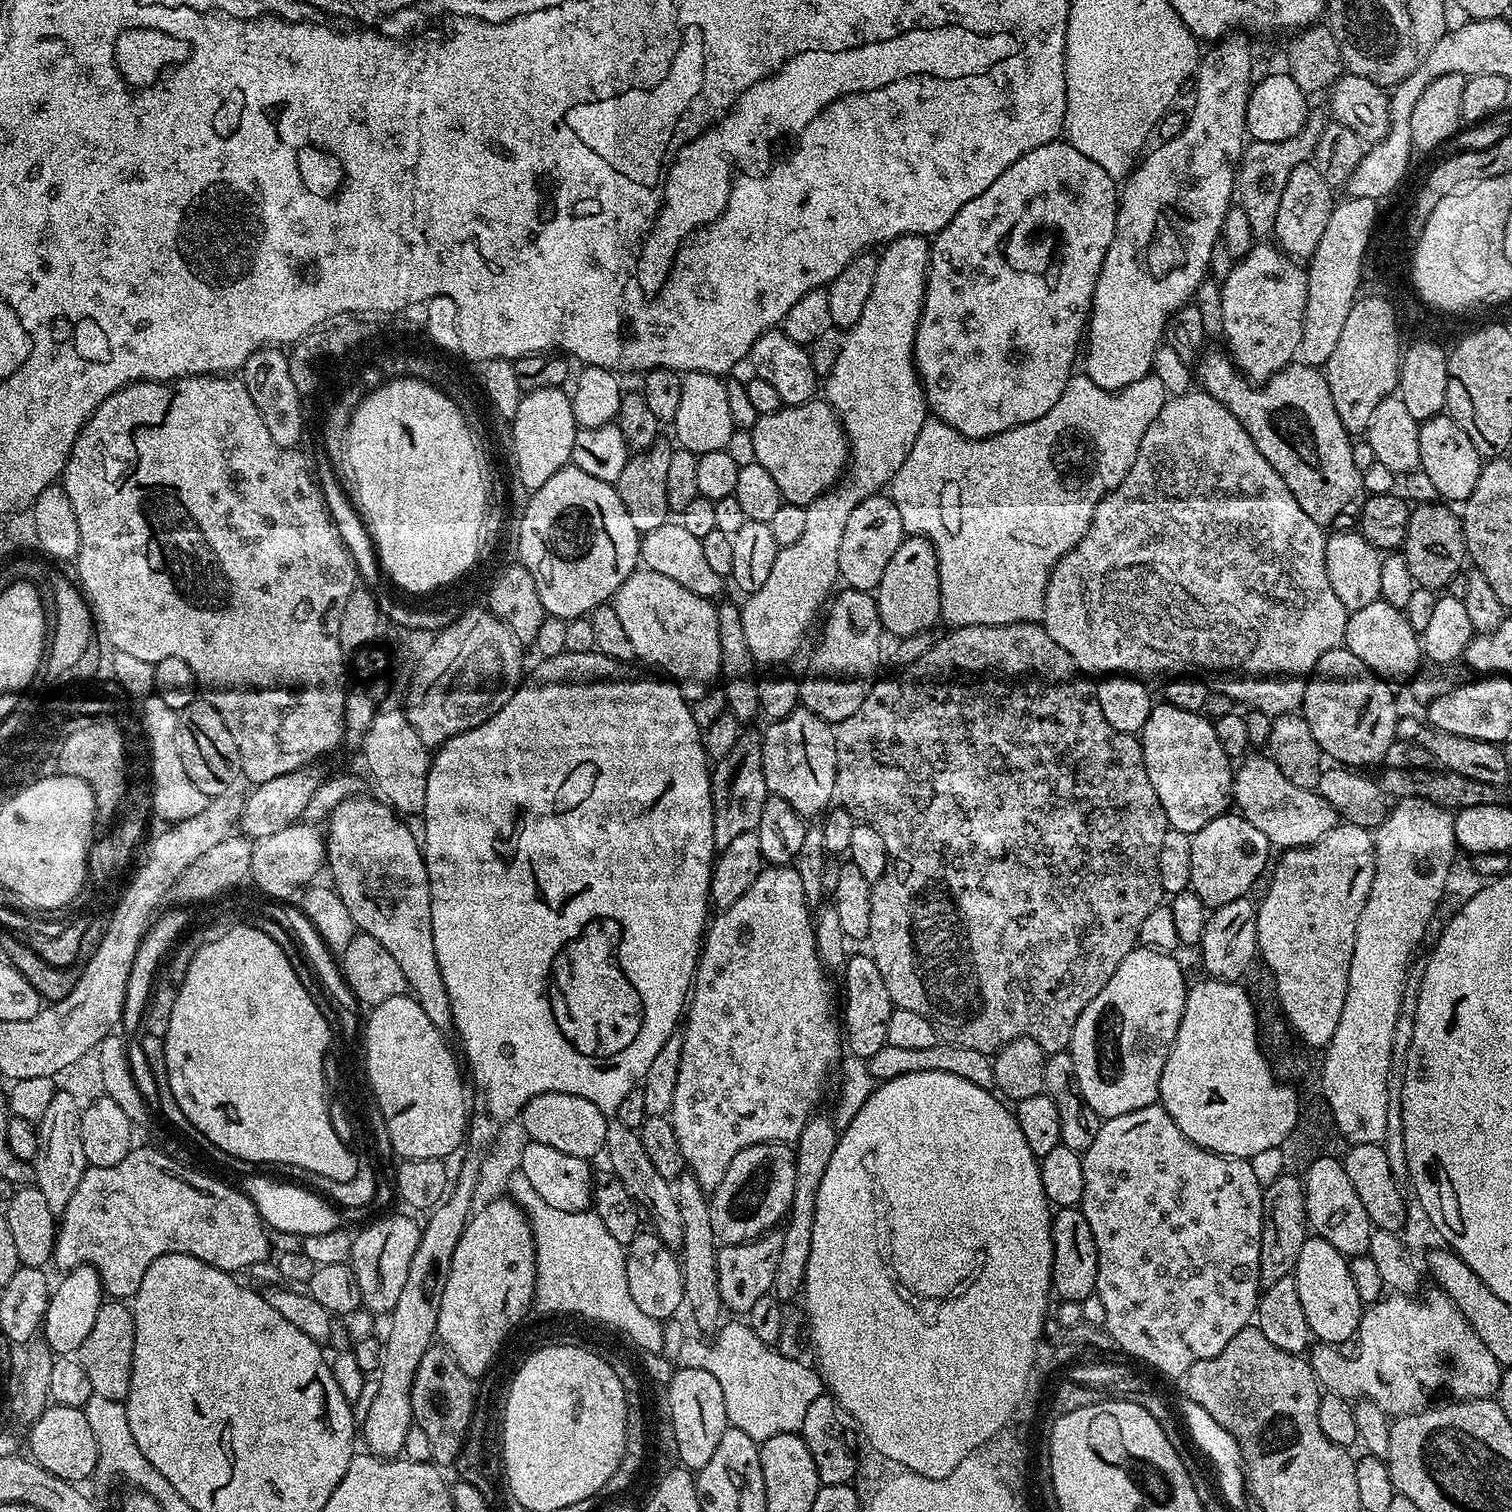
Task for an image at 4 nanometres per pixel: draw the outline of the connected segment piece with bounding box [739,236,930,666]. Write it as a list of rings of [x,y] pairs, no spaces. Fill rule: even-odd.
[[[897,236],[895,240],[888,241],[881,251],[884,253],[879,253],[876,261],[874,290],[870,290],[870,298],[866,298],[862,316],[853,328],[847,329],[842,354],[838,354],[834,370],[830,370],[823,381],[823,395],[828,405],[836,411],[836,417],[848,438],[850,459],[843,479],[806,505],[806,530],[798,542],[777,551],[774,567],[770,569],[765,584],[758,586],[756,592],[747,593],[745,600],[748,601],[739,605],[743,633],[757,665],[780,664],[799,650],[816,611],[825,607],[840,580],[838,549],[842,547],[842,529],[846,527],[850,513],[854,511],[854,506],[858,506],[858,502],[877,495],[891,485],[894,474],[898,474],[902,462],[906,462],[906,454],[910,454],[910,446],[914,446],[914,438],[918,438],[918,430],[922,430],[925,420],[929,419],[928,401],[924,398],[916,361],[912,358],[916,326],[924,305],[929,251],[930,240],[927,236]]]

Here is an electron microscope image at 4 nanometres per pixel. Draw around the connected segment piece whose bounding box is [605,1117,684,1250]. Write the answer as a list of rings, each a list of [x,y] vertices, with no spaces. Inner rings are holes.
[[[609,1117],[605,1151],[610,1162],[608,1164],[609,1169],[615,1173],[630,1194],[635,1197],[636,1203],[640,1205],[641,1209],[647,1215],[649,1212],[653,1224],[651,1224],[651,1227],[656,1236],[662,1238],[664,1244],[669,1248],[679,1249],[684,1236],[680,1207],[678,1207],[678,1202],[674,1198],[670,1181],[658,1173],[658,1170],[651,1164],[650,1158],[647,1157],[639,1133],[635,1129],[628,1128],[620,1119]]]

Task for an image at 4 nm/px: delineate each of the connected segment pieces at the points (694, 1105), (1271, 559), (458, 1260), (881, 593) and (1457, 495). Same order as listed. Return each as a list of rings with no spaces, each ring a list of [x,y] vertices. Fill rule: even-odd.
[[[766,866],[754,878],[754,886],[734,902],[734,906],[717,911],[714,919],[707,925],[706,935],[700,949],[700,963],[696,966],[696,978],[690,989],[690,1003],[686,1008],[686,1019],[682,1024],[682,1054],[678,1065],[677,1086],[670,1119],[674,1134],[678,1134],[678,1146],[682,1150],[686,1168],[692,1172],[705,1190],[715,1190],[726,1175],[726,1170],[734,1158],[746,1146],[771,1144],[773,1142],[796,1142],[811,1120],[820,1099],[824,1096],[824,1083],[828,1071],[837,1067],[842,1056],[842,1028],[838,1023],[838,1012],[832,1009],[832,988],[828,985],[829,973],[820,963],[816,949],[816,929],[813,913],[803,896],[802,881],[792,866]]]
[[[1189,390],[1165,399],[1162,410],[1158,410],[1158,418],[1154,418],[1150,422],[1146,434],[1142,434],[1142,446],[1138,446],[1138,458],[1134,458],[1134,466],[1130,466],[1126,478],[1122,478],[1122,482],[1117,488],[1113,489],[1112,492],[1106,493],[1101,498],[1094,510],[1094,518],[1090,522],[1086,534],[1078,542],[1078,546],[1074,546],[1069,550],[1052,568],[1052,573],[1048,575],[1048,585],[1044,595],[1044,619],[1042,623],[1050,634],[1050,638],[1054,638],[1054,642],[1058,642],[1058,646],[1062,646],[1062,650],[1066,650],[1066,654],[1070,654],[1070,658],[1075,662],[1076,667],[1085,674],[1093,674],[1092,672],[1100,672],[1099,674],[1127,674],[1137,678],[1160,676],[1163,672],[1172,672],[1168,674],[1203,674],[1205,677],[1213,676],[1220,683],[1217,684],[1219,691],[1225,692],[1233,702],[1240,703],[1241,700],[1242,703],[1248,704],[1244,706],[1249,709],[1264,712],[1267,716],[1273,718],[1282,715],[1284,712],[1296,712],[1304,703],[1304,686],[1309,677],[1311,677],[1312,671],[1316,668],[1318,658],[1322,658],[1322,654],[1326,654],[1326,650],[1334,650],[1341,647],[1346,634],[1349,611],[1346,606],[1342,606],[1342,601],[1338,599],[1338,594],[1334,594],[1334,586],[1330,586],[1330,578],[1326,574],[1325,539],[1325,529],[1318,522],[1314,522],[1314,518],[1310,518],[1310,514],[1306,514],[1306,510],[1302,510],[1302,506],[1298,506],[1298,498],[1294,498],[1294,494],[1290,490],[1290,486],[1286,486],[1282,474],[1278,474],[1278,470],[1274,470],[1274,466],[1270,466],[1270,462],[1266,462],[1266,458],[1262,456],[1262,450],[1258,450],[1258,446],[1254,444],[1254,438],[1244,429],[1242,422],[1238,418],[1234,418],[1234,414],[1230,412],[1227,406],[1222,402],[1218,402],[1218,398],[1214,398],[1209,392]]]
[[[511,1198],[492,1200],[469,1215],[442,1290],[436,1336],[439,1343],[468,1375],[488,1363],[505,1329],[526,1307],[533,1307],[536,1294],[536,1247],[528,1215]]]
[[[908,536],[894,550],[894,558],[882,573],[882,582],[875,590],[880,627],[892,638],[935,629],[940,614],[940,579],[936,551],[925,536]]]
[[[1447,414],[1431,416],[1423,421],[1418,434],[1418,450],[1420,468],[1433,480],[1439,497],[1448,502],[1463,502],[1470,498],[1470,494],[1474,494],[1474,486],[1478,482],[1482,467],[1482,457],[1474,442],[1470,442],[1470,434],[1462,430],[1458,421]]]

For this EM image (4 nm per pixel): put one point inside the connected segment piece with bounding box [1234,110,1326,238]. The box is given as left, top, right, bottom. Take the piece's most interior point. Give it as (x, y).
(1264, 168)

